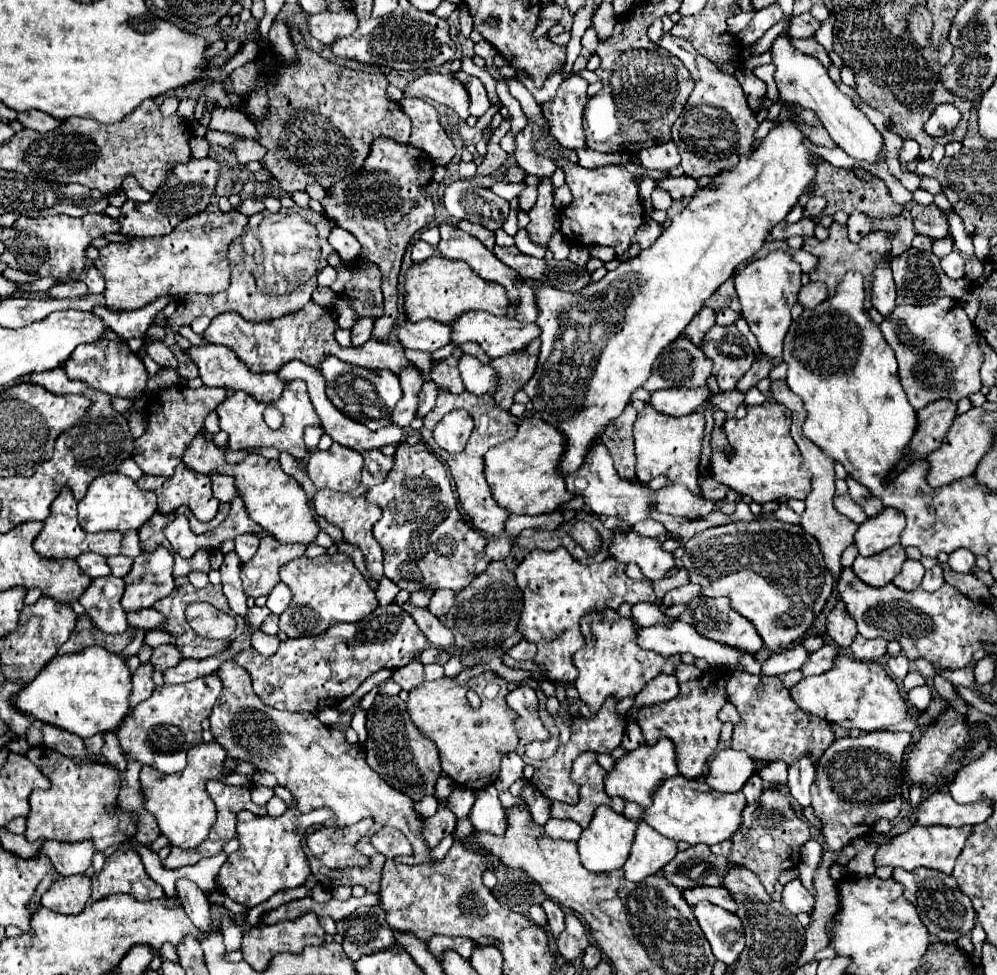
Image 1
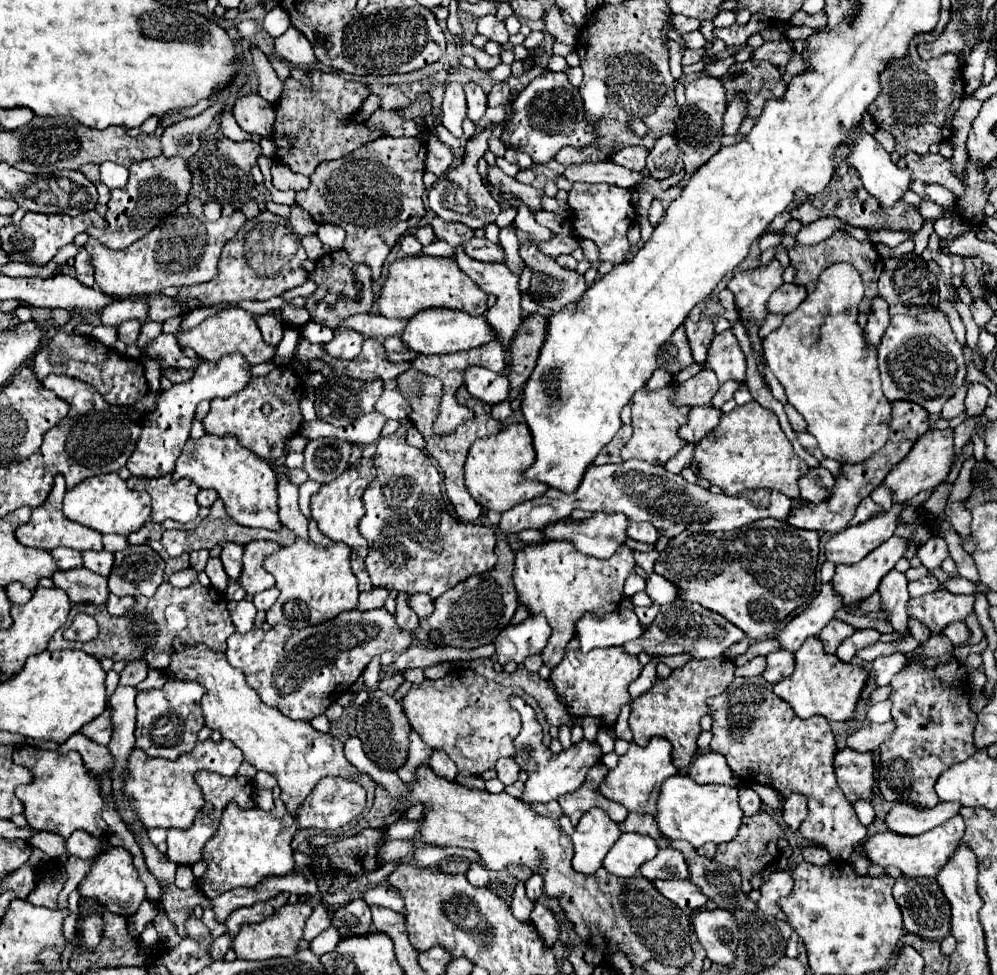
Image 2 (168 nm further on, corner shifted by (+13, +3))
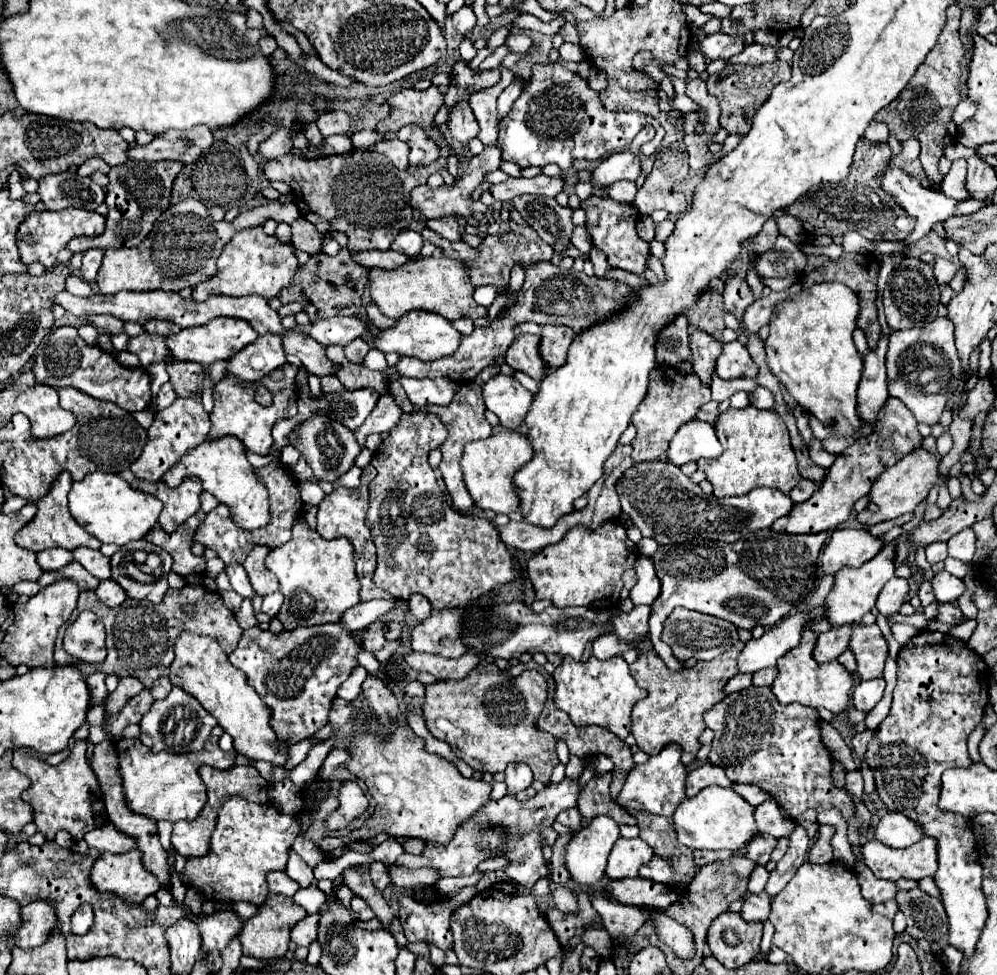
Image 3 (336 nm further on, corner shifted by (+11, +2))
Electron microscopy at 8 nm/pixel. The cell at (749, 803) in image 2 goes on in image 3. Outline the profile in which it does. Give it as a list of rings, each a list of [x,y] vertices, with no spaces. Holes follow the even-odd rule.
[[[765,801],[755,807],[755,823],[757,823],[759,833],[767,833],[775,839],[787,837],[793,831],[793,823],[781,817],[779,807],[773,801]]]

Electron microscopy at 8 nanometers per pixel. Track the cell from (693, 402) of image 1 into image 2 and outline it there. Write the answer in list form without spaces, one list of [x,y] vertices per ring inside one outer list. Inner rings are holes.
[[[709,368],[701,370],[691,380],[675,384],[675,386],[677,386],[677,392],[673,396],[673,402],[685,404],[685,406],[707,406],[711,404],[715,392],[719,390],[717,376]]]

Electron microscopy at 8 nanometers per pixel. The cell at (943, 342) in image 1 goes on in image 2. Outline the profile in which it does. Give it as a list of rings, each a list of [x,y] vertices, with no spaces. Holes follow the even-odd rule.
[[[941,310],[923,316],[893,316],[877,348],[883,394],[887,400],[909,400],[923,406],[929,414],[939,414],[943,404],[965,382],[965,360],[949,318]]]

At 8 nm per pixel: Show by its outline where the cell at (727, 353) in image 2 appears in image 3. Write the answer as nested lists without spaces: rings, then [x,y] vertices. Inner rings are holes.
[[[733,341],[733,343],[723,345],[723,353],[717,359],[715,373],[721,379],[739,379],[739,377],[755,379],[757,377],[757,365],[753,363],[745,345],[741,345],[739,341]]]

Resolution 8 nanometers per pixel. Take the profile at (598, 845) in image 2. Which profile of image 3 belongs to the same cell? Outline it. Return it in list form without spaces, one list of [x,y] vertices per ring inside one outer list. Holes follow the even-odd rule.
[[[597,815],[585,829],[575,833],[565,847],[571,879],[581,885],[595,885],[605,875],[607,857],[617,839],[619,825],[609,815]]]

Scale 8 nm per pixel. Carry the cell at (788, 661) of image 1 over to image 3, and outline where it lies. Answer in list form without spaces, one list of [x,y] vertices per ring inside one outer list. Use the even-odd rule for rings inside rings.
[[[739,673],[725,685],[725,689],[727,689],[727,693],[733,693],[733,691],[741,691],[741,689],[749,687],[751,683],[753,683],[753,675],[751,673]]]

